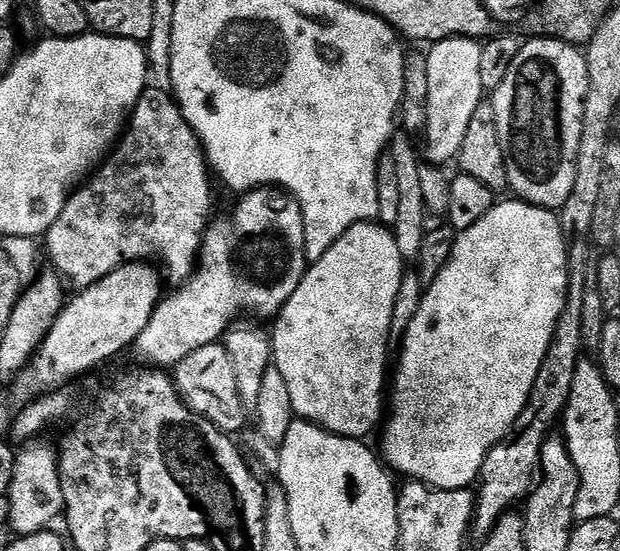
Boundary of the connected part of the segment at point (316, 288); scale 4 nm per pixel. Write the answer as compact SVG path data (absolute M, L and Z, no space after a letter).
M372 221L355 224L306 269L299 288L295 288L295 296L276 315L277 327L271 330L272 361L275 369L283 372L283 380L287 380L287 392L291 392L293 413L298 419L314 422L332 434L358 440L368 439L368 434L382 425L387 410L385 369L389 366L393 313L403 273L401 265L403 259L392 229Z

